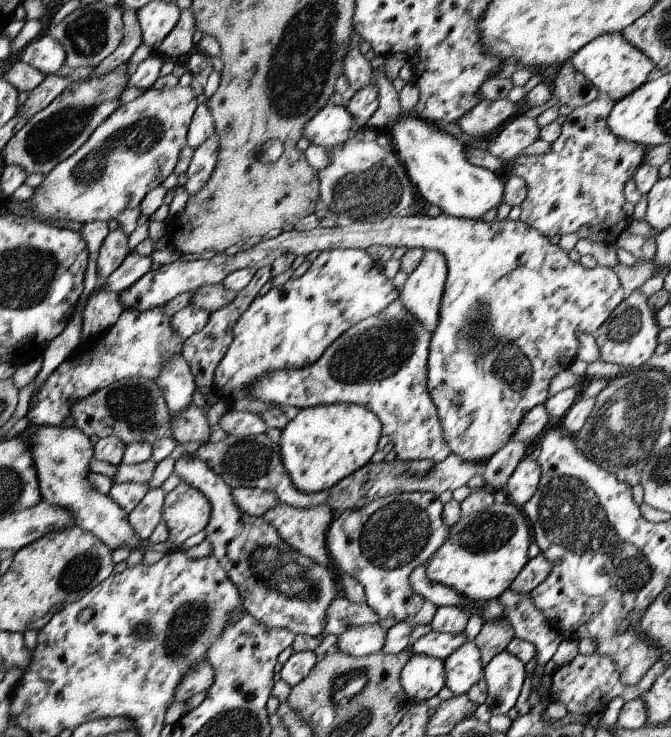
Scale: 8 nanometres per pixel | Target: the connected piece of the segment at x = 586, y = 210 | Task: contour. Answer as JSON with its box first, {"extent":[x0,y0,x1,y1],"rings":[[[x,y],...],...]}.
{"extent":[510,96,647,246],"rings":[[[598,96],[591,103],[575,108],[561,126],[561,133],[549,149],[539,155],[520,154],[510,165],[512,175],[522,177],[527,186],[527,195],[521,204],[521,218],[528,227],[541,232],[549,239],[554,236],[577,234],[584,240],[616,246],[622,231],[627,230],[633,219],[633,205],[623,195],[624,184],[633,178],[636,169],[643,163],[647,148],[614,136],[607,127],[607,116],[615,105],[612,99]]]}

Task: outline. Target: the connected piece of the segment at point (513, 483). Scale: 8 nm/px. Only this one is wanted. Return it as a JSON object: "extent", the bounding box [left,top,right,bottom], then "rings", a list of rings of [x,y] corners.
{"extent":[505,457,541,508],"rings":[[[524,457],[505,486],[507,500],[521,508],[535,493],[540,477],[541,468],[537,460]]]}

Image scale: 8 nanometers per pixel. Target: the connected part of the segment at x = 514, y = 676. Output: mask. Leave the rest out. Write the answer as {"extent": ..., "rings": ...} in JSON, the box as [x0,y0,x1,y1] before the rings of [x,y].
{"extent":[484,649,526,715],"rings":[[[504,649],[485,665],[484,680],[488,686],[485,703],[493,715],[506,715],[514,707],[526,678],[525,663]]]}

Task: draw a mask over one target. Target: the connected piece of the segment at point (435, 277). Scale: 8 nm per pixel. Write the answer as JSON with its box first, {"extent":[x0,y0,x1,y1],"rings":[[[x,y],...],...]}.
{"extent":[399,249,448,332],"rings":[[[424,249],[418,268],[408,275],[399,296],[405,307],[431,332],[438,324],[438,313],[448,276],[446,257],[437,250]]]}

